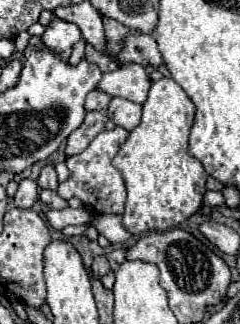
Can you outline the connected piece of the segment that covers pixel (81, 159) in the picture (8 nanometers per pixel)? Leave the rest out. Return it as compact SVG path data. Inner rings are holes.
M115 126L113 130L103 130L101 134L95 136L95 140L75 156L67 156L65 164L71 170L71 176L59 184L59 196L65 200L79 198L85 206L93 206L97 214L123 214L123 204L125 204L125 186L121 186L121 174L113 168L111 160L113 154L121 148L129 132L121 126Z

